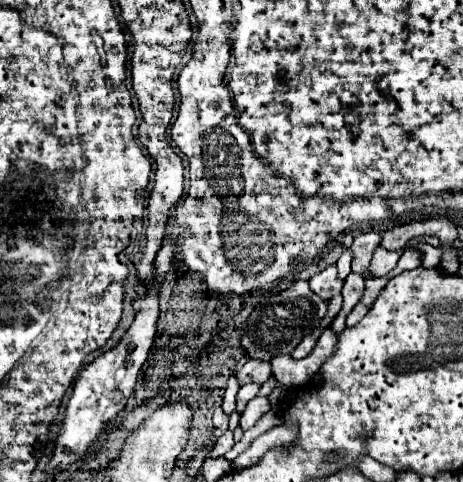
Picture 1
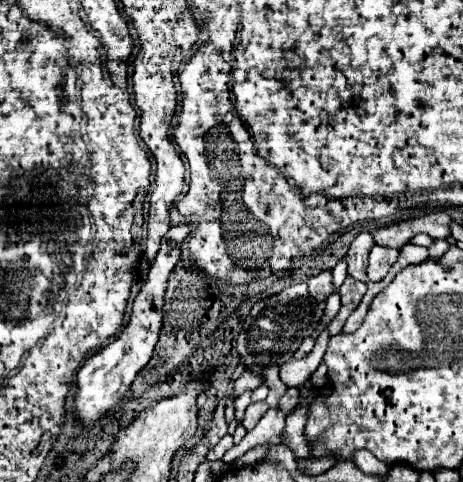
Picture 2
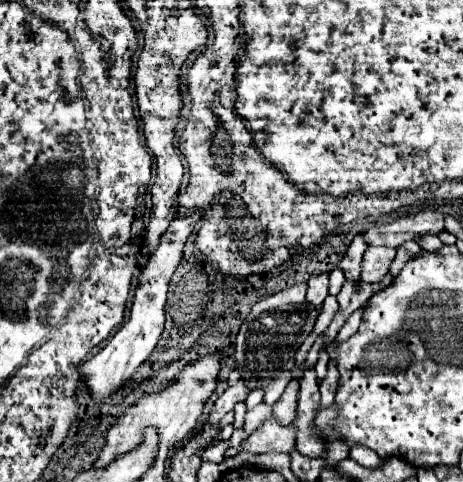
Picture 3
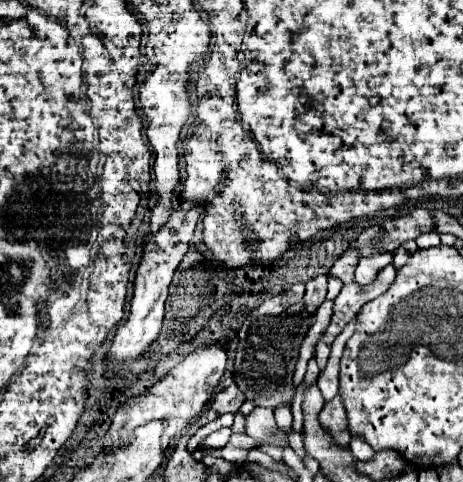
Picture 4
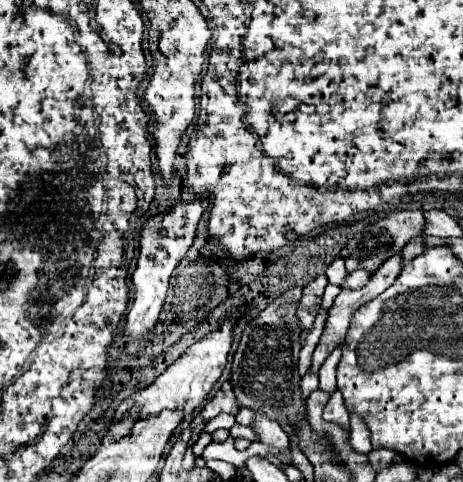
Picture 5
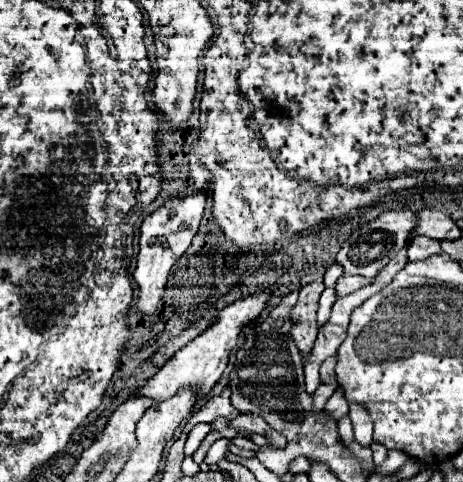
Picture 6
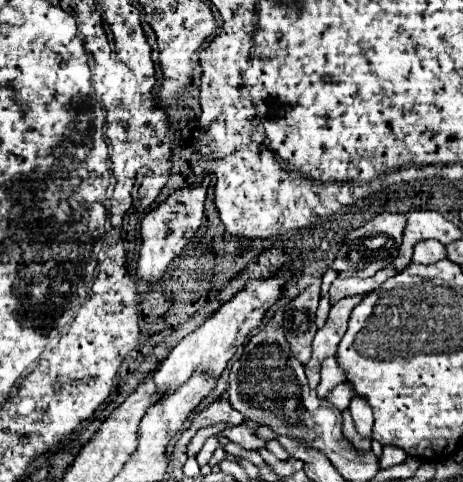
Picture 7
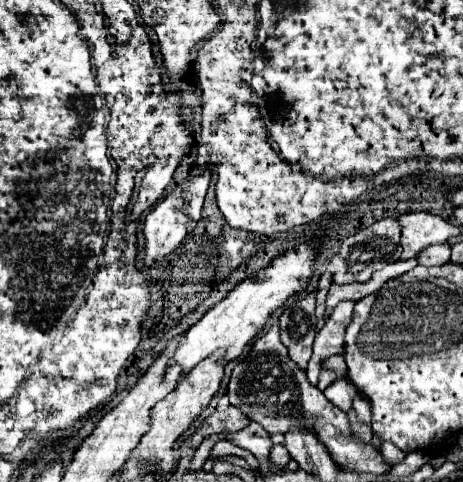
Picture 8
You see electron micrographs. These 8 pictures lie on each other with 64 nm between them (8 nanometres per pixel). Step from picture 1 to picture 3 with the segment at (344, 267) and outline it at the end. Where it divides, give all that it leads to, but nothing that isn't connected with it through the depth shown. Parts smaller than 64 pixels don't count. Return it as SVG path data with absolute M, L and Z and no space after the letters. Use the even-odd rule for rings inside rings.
M334 268L332 272L330 272L330 294L338 294L340 292L340 288L342 288L342 284L344 284L344 272L340 272L340 268Z

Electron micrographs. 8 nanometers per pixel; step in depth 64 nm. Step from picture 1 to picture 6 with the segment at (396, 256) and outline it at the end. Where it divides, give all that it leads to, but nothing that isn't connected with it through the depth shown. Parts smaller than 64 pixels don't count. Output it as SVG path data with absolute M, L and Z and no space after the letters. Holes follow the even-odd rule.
M342 276L336 284L336 292L338 292L338 296L346 296L346 294L352 294L352 292L364 288L370 282L372 280L368 280L364 276Z

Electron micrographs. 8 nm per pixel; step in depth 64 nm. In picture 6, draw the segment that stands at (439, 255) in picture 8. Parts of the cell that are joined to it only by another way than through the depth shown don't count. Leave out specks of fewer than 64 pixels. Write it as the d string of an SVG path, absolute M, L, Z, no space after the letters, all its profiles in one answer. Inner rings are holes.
M414 236L408 244L408 260L424 260L436 252L440 252L440 244L432 238Z

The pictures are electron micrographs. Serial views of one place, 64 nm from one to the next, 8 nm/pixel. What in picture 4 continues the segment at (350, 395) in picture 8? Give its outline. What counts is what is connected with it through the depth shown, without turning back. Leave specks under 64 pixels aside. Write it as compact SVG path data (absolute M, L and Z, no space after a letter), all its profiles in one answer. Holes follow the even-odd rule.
M336 396L334 400L330 400L328 404L324 404L322 412L320 412L320 424L326 432L330 432L332 440L342 448L348 450L348 444L352 440L350 432L348 432L348 422L346 422L346 410L344 404L340 400L340 396Z

